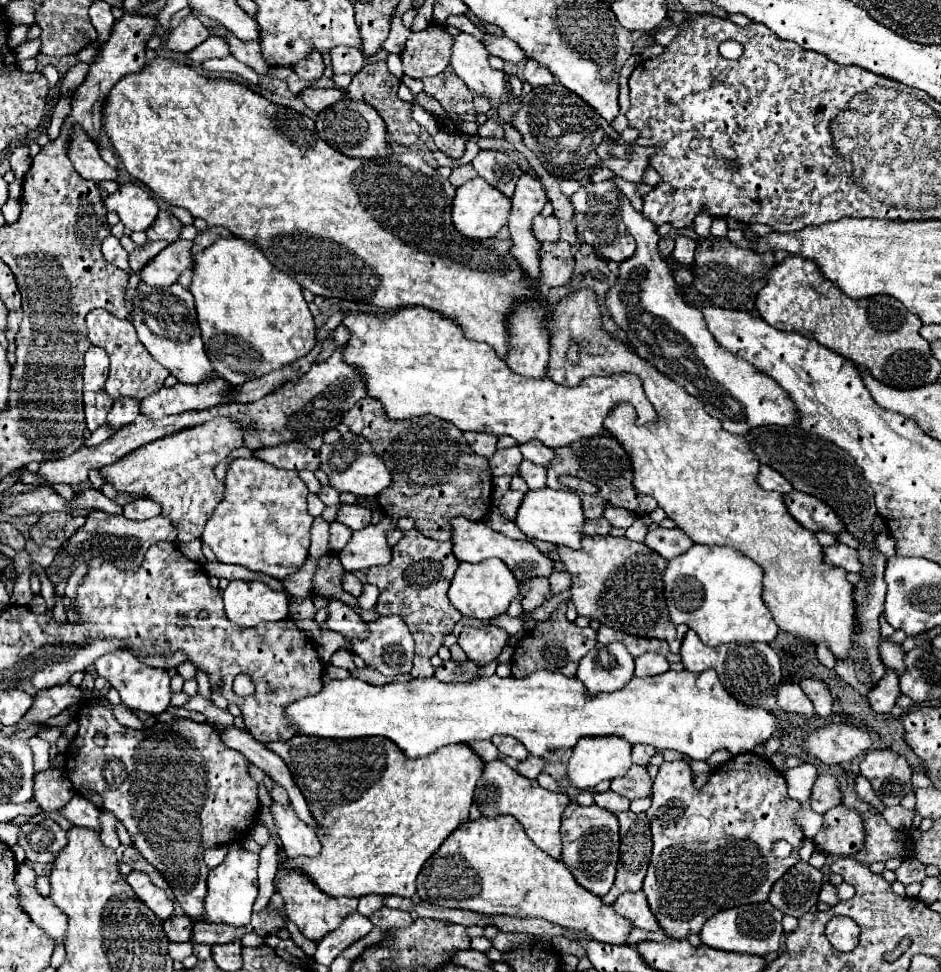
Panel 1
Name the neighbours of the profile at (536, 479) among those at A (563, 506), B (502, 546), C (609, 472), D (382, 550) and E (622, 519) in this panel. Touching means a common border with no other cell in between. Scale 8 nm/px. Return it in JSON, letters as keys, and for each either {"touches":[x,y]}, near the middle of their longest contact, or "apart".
{"A":{"touches":[538,489]},"B":"apart","C":{"touches":[546,476]},"D":"apart","E":"apart"}

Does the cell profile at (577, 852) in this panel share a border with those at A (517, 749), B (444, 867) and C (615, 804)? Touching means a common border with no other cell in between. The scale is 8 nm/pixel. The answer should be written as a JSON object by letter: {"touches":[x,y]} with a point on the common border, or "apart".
{"A":"apart","B":{"touches":[576,880]},"C":{"touches":[604,808]}}

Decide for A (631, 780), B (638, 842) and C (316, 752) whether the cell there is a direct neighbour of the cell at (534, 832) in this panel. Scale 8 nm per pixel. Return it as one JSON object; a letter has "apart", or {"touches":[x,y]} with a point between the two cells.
{"A":"apart","B":"apart","C":{"touches":[477,781]}}

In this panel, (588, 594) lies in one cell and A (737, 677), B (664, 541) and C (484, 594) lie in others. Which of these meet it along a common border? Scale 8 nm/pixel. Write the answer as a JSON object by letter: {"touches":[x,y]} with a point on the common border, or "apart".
{"A":{"touches":[681,641]},"B":{"touches":[655,551]},"C":"apart"}

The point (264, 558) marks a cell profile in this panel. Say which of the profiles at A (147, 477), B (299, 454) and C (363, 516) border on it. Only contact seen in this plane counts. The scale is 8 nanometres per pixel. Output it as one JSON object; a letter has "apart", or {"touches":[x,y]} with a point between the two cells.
{"A":{"touches":[215,509]},"B":{"touches":[274,465]},"C":"apart"}

